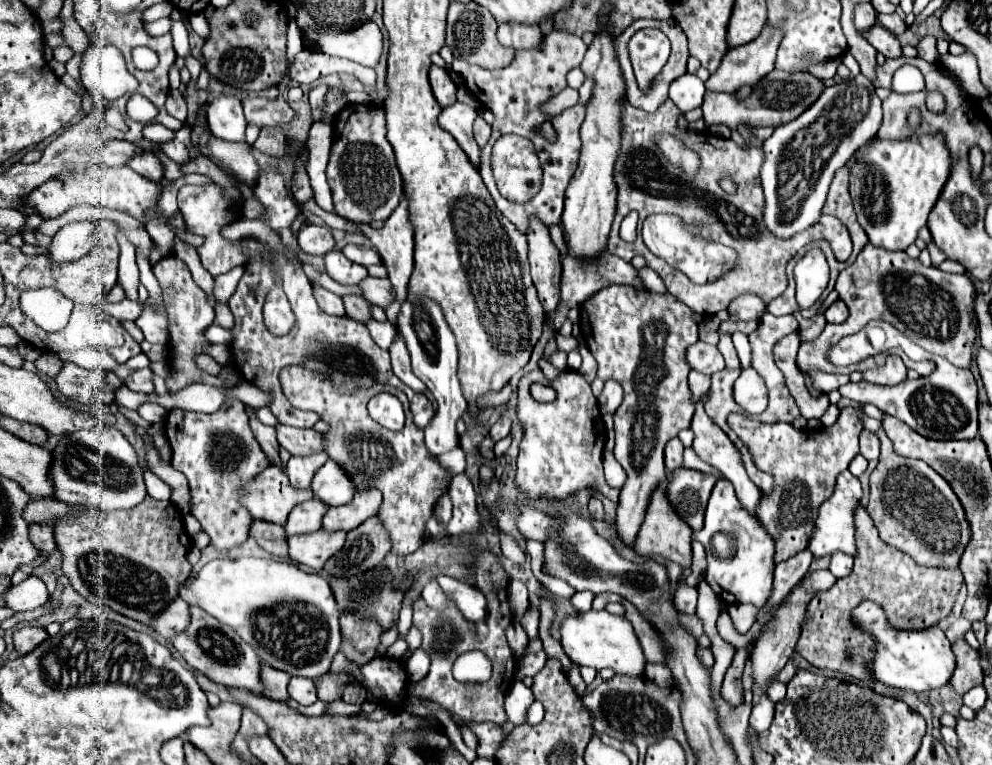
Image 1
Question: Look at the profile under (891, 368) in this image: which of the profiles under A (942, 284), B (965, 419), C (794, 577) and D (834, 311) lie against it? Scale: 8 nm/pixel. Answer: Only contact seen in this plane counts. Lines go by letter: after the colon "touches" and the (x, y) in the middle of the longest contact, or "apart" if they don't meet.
A: touches (871, 367)
B: touches (884, 384)
C: apart
D: apart

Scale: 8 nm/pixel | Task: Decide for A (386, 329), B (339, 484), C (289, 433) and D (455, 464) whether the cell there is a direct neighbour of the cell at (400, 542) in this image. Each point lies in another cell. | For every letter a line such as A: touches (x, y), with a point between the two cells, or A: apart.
A: apart
B: touches (349, 477)
C: touches (323, 441)
D: touches (445, 466)

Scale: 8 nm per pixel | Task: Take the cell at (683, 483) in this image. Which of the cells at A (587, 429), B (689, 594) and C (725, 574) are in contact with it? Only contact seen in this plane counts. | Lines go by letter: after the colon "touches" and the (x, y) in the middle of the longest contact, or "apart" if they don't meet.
A: apart
B: apart
C: touches (706, 507)

